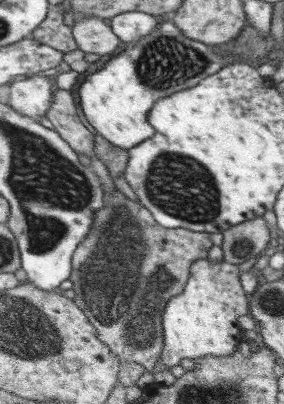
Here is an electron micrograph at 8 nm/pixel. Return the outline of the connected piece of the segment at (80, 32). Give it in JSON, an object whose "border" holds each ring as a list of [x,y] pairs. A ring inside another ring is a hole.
{"border":[[[95,16],[79,19],[74,25],[74,34],[79,49],[99,55],[113,53],[122,42],[108,20]]]}

